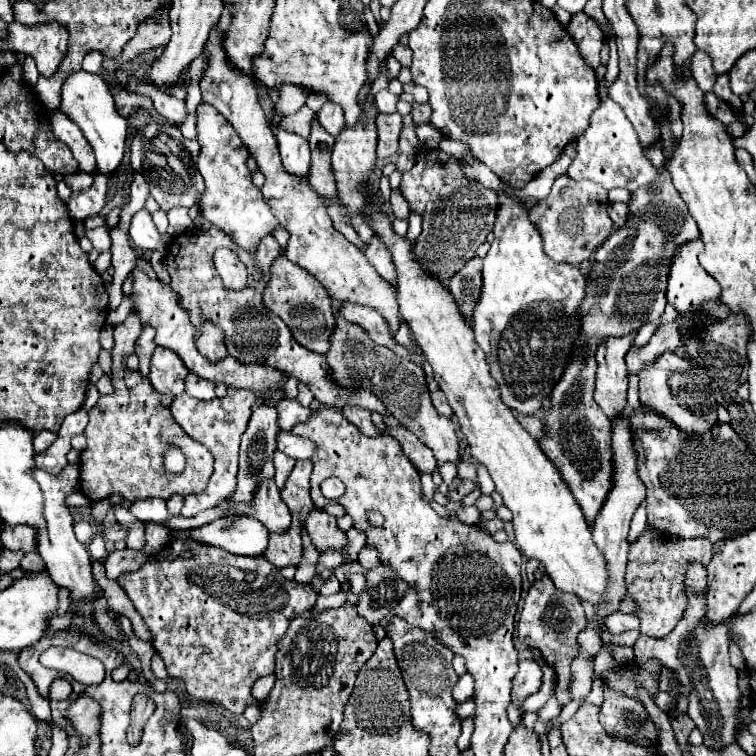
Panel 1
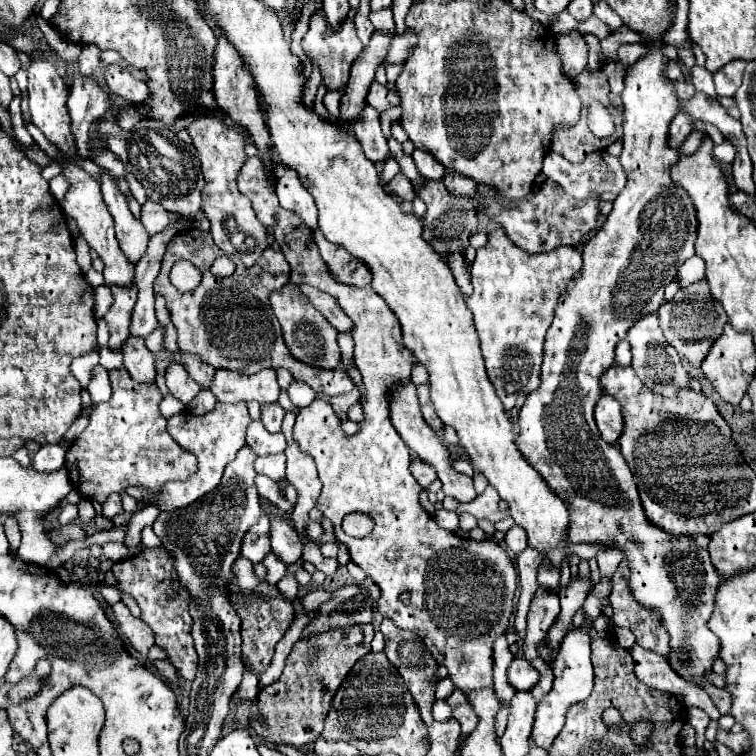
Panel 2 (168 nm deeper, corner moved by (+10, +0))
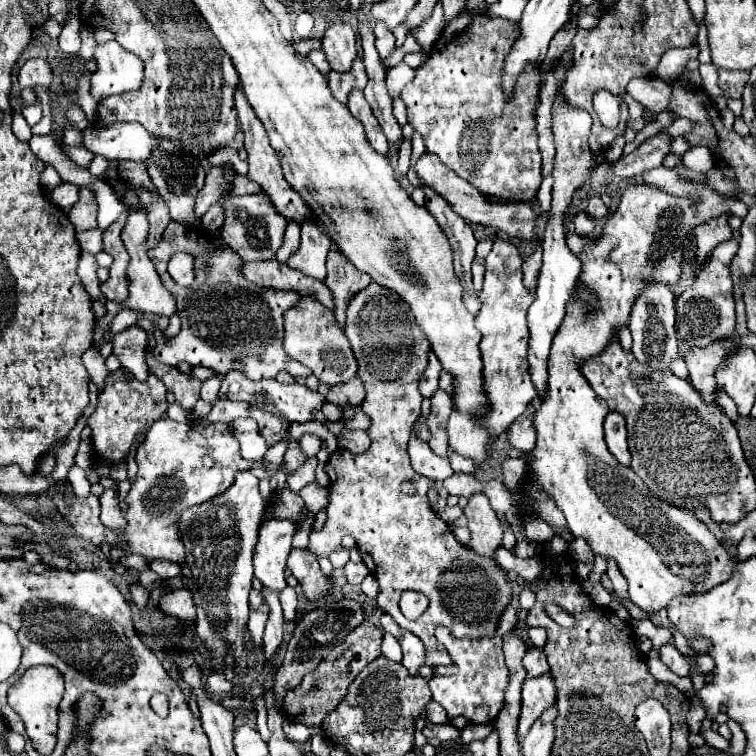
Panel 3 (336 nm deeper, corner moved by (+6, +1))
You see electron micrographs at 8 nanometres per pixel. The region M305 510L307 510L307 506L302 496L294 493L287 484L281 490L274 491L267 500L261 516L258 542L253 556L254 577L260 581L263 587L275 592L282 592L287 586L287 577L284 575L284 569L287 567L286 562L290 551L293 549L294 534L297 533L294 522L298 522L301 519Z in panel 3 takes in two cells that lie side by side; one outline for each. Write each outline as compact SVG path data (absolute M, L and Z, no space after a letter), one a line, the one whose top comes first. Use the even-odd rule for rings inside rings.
M285 484L281 490L274 491L267 500L261 516L261 522L268 521L270 518L298 522L305 510L307 510L307 506L302 496L294 493Z
M278 518L261 522L253 556L254 577L263 587L282 592L287 586L284 569L296 532L295 523Z

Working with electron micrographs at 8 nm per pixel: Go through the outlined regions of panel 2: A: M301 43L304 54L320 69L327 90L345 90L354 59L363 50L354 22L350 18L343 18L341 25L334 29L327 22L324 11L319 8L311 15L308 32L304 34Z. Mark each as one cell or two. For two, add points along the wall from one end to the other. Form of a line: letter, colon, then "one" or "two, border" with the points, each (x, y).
A: one

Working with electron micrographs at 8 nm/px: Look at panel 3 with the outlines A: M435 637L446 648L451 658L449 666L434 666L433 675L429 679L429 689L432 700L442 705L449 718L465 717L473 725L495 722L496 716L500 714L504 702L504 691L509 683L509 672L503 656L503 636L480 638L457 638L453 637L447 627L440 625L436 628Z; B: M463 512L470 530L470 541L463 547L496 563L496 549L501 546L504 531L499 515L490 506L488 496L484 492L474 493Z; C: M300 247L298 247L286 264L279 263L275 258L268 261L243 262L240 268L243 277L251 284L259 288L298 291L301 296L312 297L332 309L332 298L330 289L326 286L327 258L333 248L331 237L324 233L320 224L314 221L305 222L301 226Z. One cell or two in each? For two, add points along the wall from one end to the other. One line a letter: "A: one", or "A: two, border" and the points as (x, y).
A: one
B: one
C: two, border (284, 264), (303, 272), (322, 282)

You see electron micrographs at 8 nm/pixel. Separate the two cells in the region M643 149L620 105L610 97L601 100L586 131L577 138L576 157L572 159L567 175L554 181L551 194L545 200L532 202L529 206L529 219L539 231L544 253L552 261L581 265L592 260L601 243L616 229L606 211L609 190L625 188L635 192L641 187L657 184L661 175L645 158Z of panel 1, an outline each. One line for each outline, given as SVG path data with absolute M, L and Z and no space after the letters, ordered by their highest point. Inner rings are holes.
M612 98L601 100L593 111L586 131L577 138L576 157L568 167L572 180L588 180L601 184L607 191L618 188L635 192L644 186L655 185L661 176L659 170L645 158L632 123L628 121L620 105Z
M562 175L554 181L551 194L545 200L530 204L528 216L539 231L544 253L552 261L581 265L584 261L592 260L601 243L616 229L606 211L608 205L608 191L601 184L572 180L568 175Z

